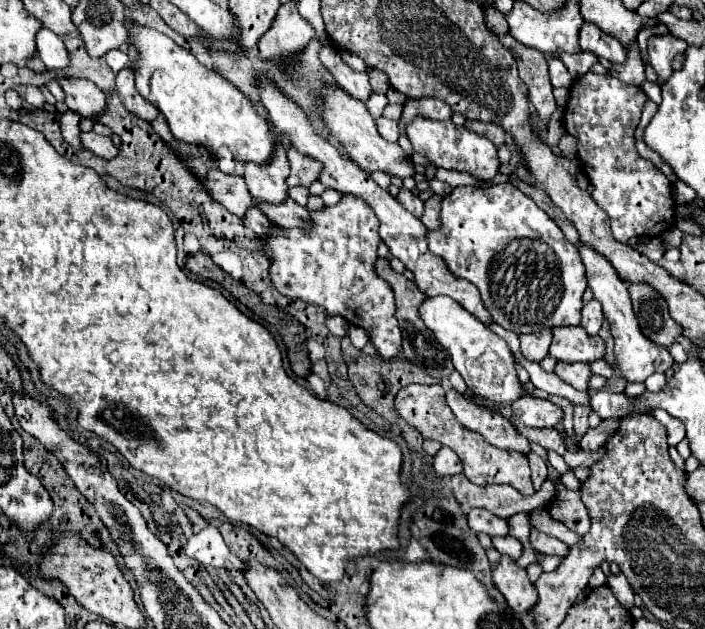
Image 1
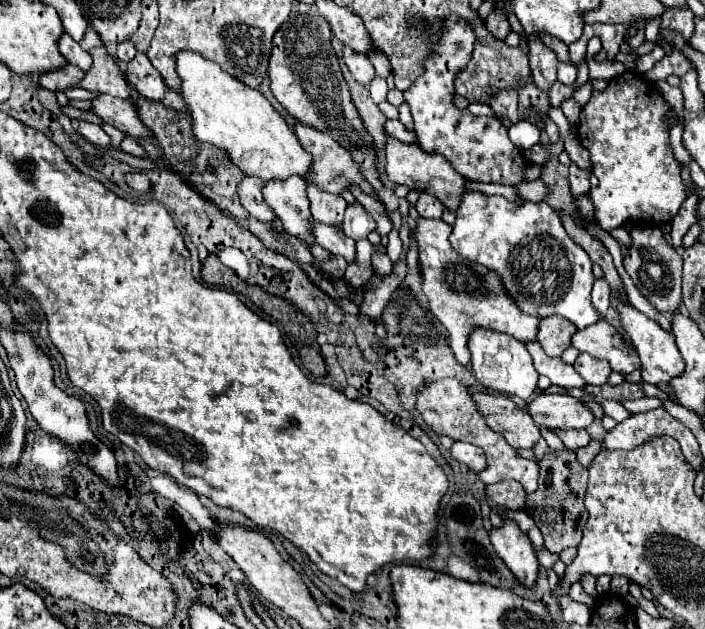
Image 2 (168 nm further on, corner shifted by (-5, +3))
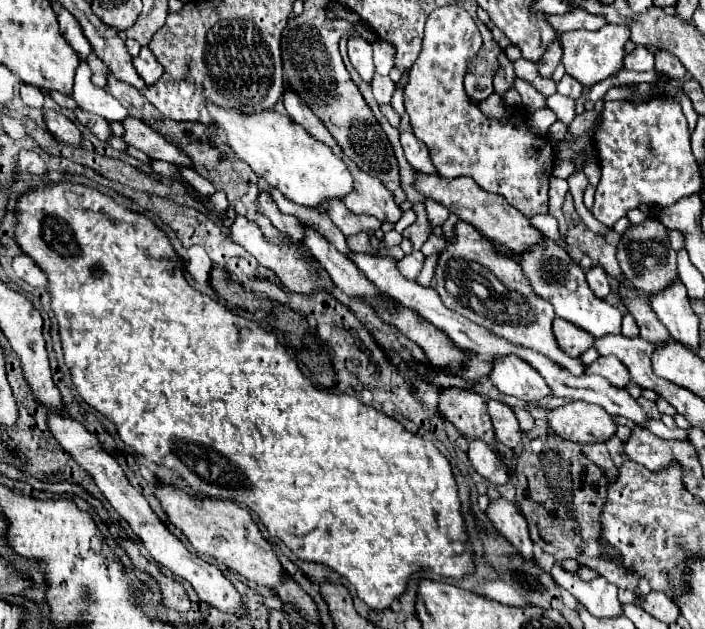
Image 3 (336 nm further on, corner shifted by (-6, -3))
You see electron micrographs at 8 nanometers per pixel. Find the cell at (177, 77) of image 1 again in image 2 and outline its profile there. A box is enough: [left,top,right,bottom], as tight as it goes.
[177,50,313,182]

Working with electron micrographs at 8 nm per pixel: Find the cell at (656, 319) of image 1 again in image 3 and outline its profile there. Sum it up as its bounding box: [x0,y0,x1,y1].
[618,218,678,296]

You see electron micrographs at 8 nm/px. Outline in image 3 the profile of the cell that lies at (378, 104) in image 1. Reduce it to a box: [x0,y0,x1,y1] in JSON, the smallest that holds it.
[370,74,396,104]

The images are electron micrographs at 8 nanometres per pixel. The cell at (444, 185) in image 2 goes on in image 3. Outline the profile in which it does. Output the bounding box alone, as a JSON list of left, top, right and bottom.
[414,172,542,252]

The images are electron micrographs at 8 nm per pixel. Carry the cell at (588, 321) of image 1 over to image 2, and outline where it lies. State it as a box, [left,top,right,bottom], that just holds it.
[591,278,611,314]

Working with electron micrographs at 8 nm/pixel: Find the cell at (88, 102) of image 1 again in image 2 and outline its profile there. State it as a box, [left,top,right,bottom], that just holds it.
[93,94,153,138]

